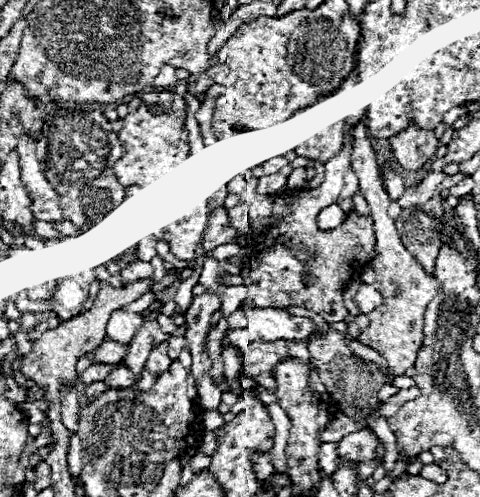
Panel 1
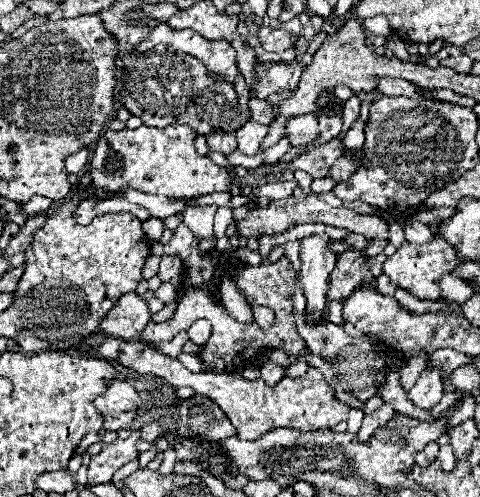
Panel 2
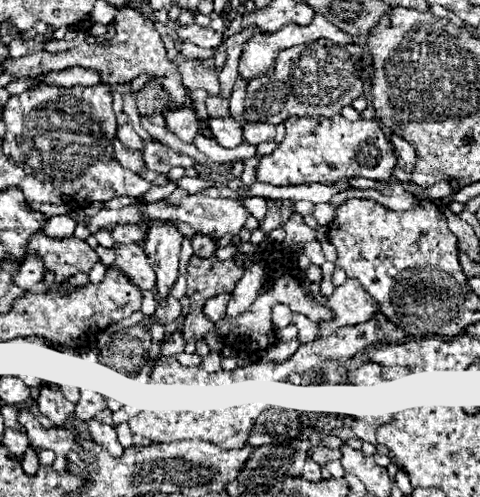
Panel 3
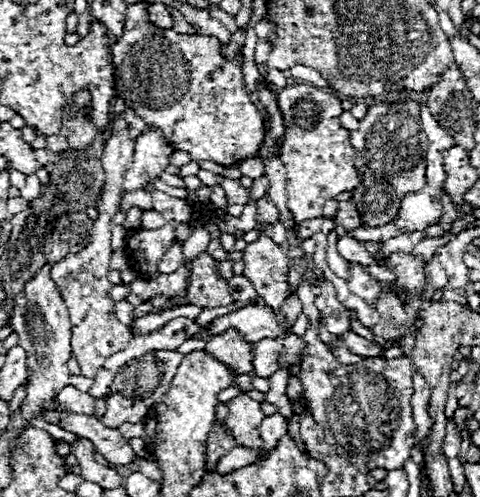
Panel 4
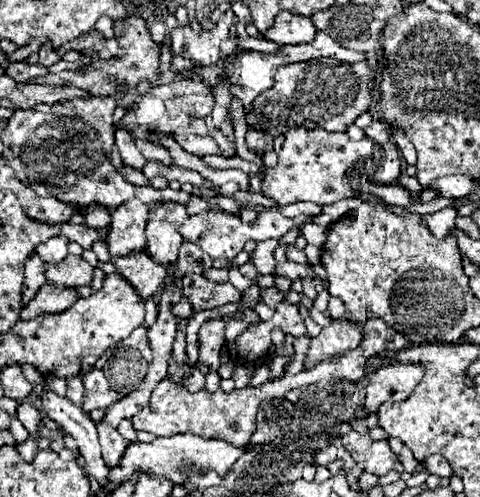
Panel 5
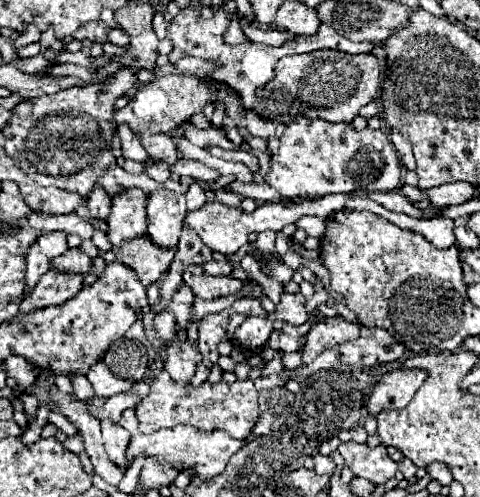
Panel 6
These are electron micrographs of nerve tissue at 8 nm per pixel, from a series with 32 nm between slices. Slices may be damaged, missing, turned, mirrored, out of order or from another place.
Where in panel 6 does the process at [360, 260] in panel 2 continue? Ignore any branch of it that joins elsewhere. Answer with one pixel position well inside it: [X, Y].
[151, 263]

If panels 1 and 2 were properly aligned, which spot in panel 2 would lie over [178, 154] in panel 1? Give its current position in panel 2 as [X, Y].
[159, 186]

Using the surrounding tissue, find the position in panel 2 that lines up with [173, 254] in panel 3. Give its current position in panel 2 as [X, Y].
[306, 259]

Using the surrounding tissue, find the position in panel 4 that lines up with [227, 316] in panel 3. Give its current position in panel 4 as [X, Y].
[163, 272]

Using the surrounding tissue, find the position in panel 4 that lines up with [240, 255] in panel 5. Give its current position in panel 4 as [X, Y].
[241, 247]

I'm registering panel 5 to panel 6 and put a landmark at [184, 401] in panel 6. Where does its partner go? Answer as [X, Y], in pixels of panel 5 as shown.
[183, 410]

